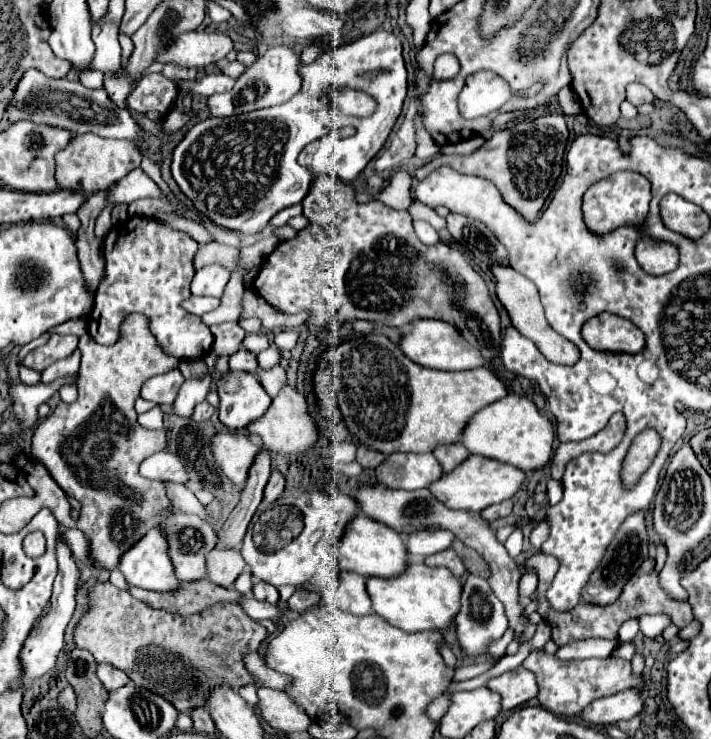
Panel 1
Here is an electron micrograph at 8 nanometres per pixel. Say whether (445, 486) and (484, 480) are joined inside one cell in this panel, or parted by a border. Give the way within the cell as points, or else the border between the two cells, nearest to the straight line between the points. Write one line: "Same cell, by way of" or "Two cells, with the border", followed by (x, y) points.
Same cell, by way of (465, 488)

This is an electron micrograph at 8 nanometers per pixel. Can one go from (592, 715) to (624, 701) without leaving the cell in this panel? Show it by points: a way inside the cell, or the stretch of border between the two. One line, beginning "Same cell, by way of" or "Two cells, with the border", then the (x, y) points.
Same cell, by way of (612, 714)

